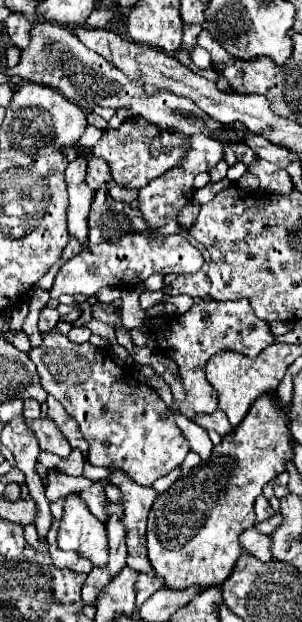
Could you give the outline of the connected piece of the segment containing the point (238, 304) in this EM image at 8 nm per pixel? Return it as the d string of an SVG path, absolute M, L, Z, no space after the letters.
M245 299L203 301L199 305L193 305L187 313L171 319L169 333L157 331L155 351L171 357L179 365L179 375L187 391L187 401L195 407L195 411L213 413L217 411L217 393L209 389L209 381L205 377L205 363L209 361L209 357L221 349L233 349L237 353L255 357L273 341L275 341L275 335L271 333L269 323L259 321L255 313L247 307Z

